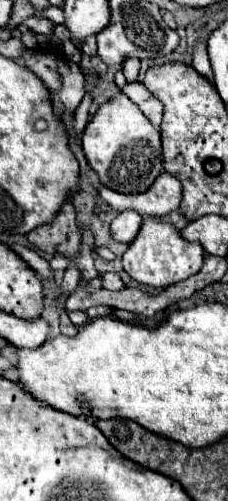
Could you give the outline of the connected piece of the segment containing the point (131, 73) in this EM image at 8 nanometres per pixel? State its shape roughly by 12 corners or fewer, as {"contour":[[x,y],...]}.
{"contour":[[140,59],[124,61],[124,75],[130,83],[138,81]]}

